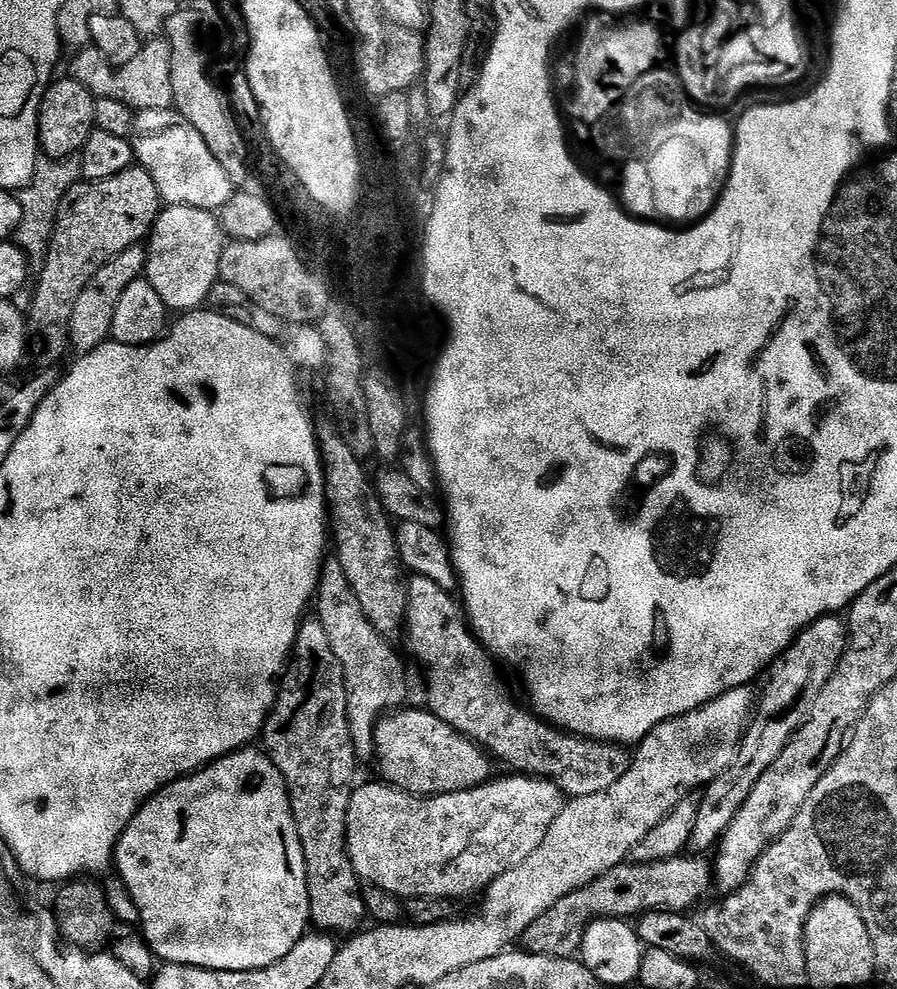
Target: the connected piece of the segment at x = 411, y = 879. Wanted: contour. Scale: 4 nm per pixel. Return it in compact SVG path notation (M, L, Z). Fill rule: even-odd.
M508 774L505 780L493 778L486 784L479 784L470 790L458 790L454 794L438 794L437 796L412 796L408 792L403 792L401 788L394 788L387 782L380 784L364 784L353 791L350 798L350 810L348 811L348 857L357 876L365 885L381 887L382 890L389 891L390 894L399 898L411 898L413 896L433 896L434 898L446 898L463 902L467 896L483 893L506 870L518 866L518 862L526 862L538 846L542 846L542 838L546 838L546 830L558 818L558 814L564 808L566 797L561 792L559 786L552 780L542 780L538 776L521 776L519 774Z

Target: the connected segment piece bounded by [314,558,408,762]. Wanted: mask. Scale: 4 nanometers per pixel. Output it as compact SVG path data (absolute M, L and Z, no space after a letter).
M334 558L325 559L320 570L320 580L316 583L314 612L318 617L322 630L326 630L326 638L330 638L330 646L334 646L334 654L338 654L338 662L342 666L342 674L346 682L346 714L350 722L350 738L354 742L357 761L371 761L376 755L374 734L380 717L405 707L408 696L408 676L404 673L404 660L392 649L393 641L387 636L378 634L366 618L366 610L362 610L358 598L354 598L354 590L350 582L346 582L346 570Z

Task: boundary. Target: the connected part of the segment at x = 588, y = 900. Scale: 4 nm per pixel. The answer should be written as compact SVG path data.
M679 854L652 864L625 862L594 878L585 888L566 894L542 918L534 918L525 930L522 944L534 954L572 958L579 953L584 931L596 920L628 920L645 912L667 910L687 913L714 888L714 868L700 854Z

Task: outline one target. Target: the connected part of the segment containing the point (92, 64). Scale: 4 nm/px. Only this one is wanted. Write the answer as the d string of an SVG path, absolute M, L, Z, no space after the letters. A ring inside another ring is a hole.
M149 39L131 62L115 66L108 64L104 55L94 46L81 48L73 56L76 57L72 60L71 79L86 86L86 90L90 90L93 96L101 100L122 102L134 110L162 110L173 107L172 45L167 39Z

